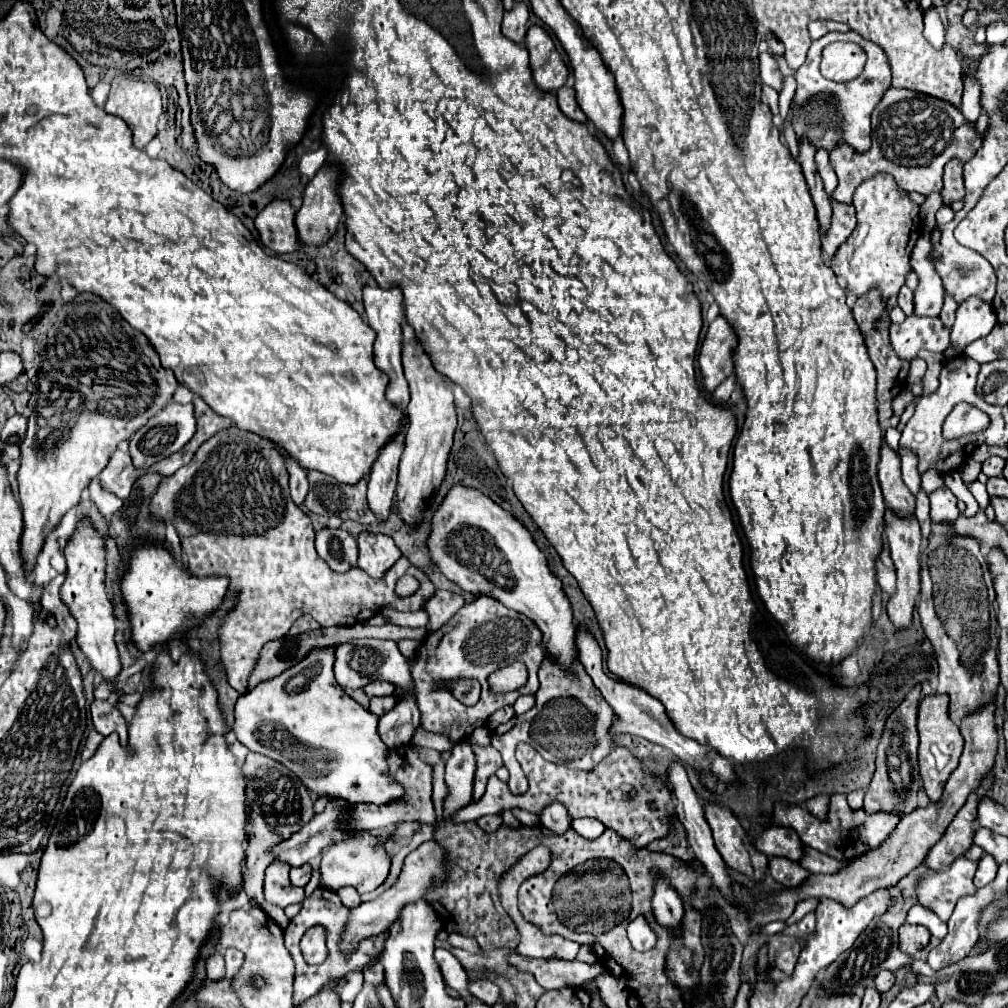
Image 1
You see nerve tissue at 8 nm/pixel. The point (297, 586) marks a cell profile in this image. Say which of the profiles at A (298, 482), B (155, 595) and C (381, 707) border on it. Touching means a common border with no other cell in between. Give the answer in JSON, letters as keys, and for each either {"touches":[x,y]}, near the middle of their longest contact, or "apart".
{"A":{"touches":[285,468]},"B":{"touches":[208,576]},"C":"apart"}

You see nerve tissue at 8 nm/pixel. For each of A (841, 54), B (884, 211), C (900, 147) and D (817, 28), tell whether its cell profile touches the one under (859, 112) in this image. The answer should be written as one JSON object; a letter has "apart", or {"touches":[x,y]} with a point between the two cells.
{"A":{"touches":[852,78]},"B":"apart","C":{"touches":[870,130]},"D":{"touches":[827,33]}}

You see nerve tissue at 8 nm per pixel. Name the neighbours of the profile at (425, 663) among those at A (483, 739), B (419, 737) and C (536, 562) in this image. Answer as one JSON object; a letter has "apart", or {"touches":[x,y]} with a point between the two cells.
{"A":{"touches":[475,729]},"B":{"touches":[438,734]},"C":{"touches":[521,614]}}

